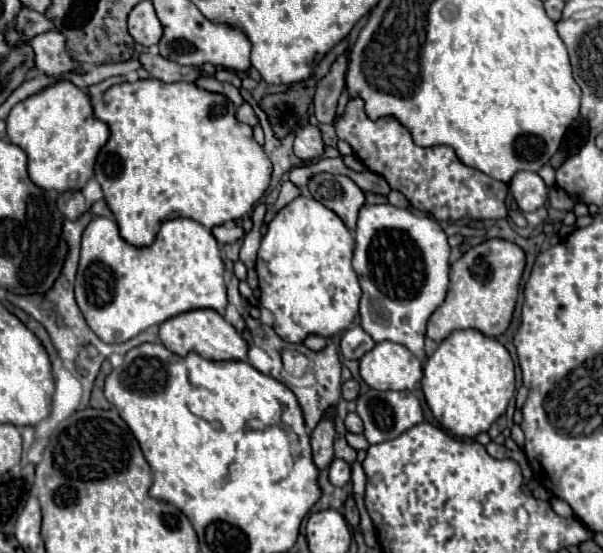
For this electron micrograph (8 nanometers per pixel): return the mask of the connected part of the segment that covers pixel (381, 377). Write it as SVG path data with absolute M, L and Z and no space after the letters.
M384 341L360 359L360 375L378 391L412 391L422 379L422 363L408 347Z

